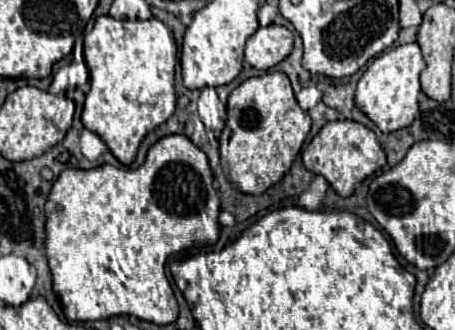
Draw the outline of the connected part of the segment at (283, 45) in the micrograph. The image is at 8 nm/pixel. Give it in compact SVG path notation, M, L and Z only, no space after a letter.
M281 25L259 27L255 35L247 39L245 61L259 69L267 71L281 63L293 49L293 33Z

